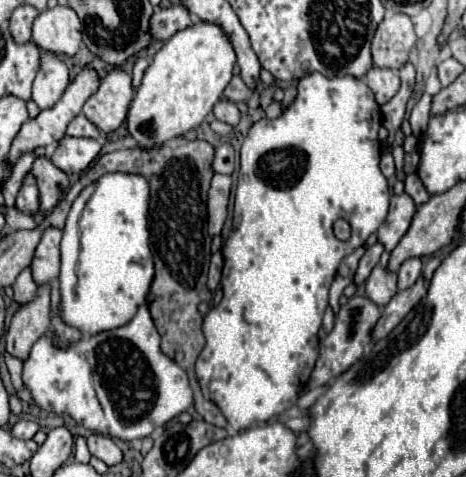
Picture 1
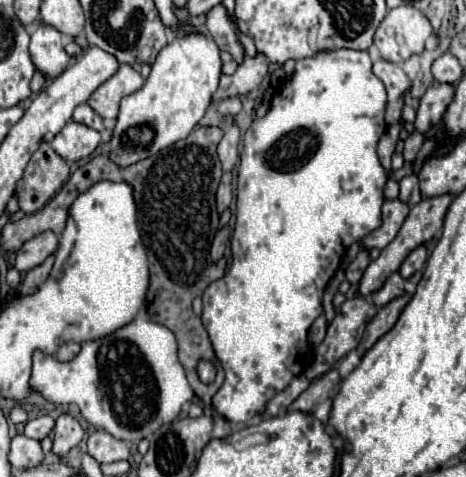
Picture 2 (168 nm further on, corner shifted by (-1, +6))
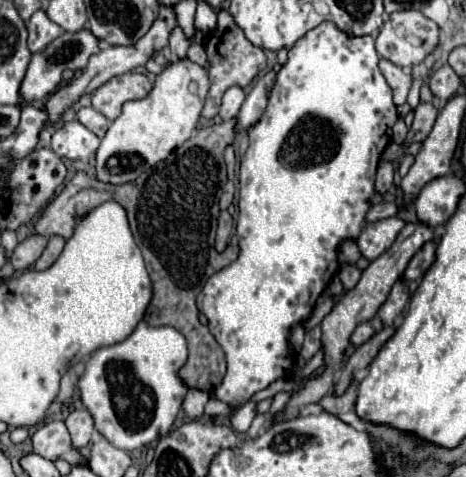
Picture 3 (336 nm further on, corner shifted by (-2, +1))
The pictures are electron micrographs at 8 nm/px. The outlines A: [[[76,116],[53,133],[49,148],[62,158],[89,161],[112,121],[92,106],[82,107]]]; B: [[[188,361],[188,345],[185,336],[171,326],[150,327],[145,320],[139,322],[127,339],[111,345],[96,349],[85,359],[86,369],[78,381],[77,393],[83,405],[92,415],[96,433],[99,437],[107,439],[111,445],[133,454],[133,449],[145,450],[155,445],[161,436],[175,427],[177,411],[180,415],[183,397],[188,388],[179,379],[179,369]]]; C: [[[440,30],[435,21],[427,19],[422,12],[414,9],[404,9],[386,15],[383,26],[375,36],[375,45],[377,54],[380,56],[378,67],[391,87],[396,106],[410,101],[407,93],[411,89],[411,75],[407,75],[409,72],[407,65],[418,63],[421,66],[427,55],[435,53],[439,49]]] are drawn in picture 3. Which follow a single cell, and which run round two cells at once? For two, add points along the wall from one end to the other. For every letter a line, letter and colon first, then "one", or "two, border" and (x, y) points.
A: two, border (77, 118), (88, 128), (100, 138)
B: one
C: two, border (380, 58), (386, 58), (406, 69)

